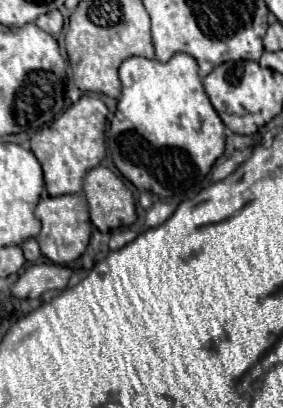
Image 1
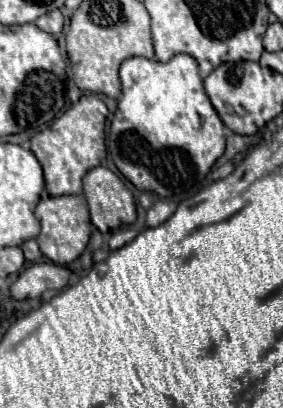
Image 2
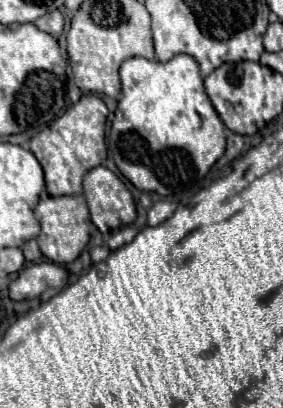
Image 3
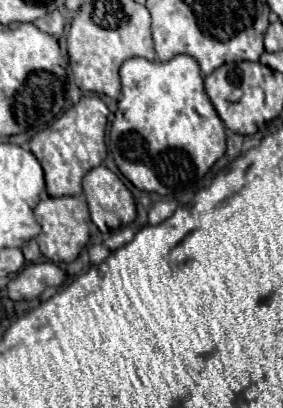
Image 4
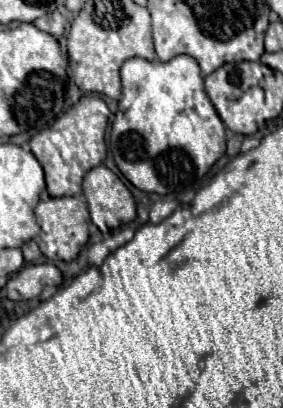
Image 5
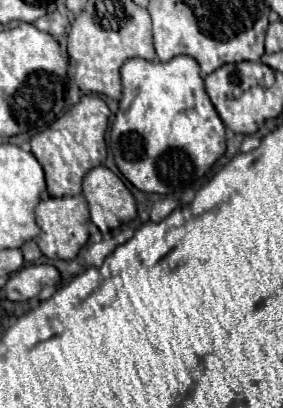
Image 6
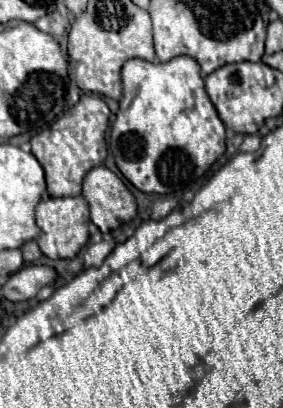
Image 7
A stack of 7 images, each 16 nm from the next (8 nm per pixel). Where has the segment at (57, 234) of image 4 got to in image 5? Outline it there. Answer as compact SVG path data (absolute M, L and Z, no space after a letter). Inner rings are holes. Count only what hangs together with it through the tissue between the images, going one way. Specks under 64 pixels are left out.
M80 196L48 197L41 200L36 206L36 220L42 228L40 236L36 238L42 254L50 260L74 260L78 252L86 246L88 242L88 224L90 224L90 214L88 214L88 204L86 198Z

